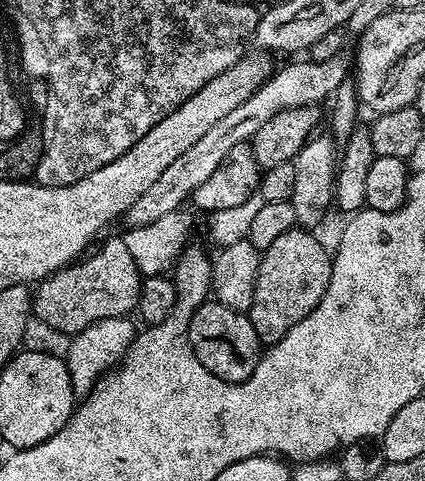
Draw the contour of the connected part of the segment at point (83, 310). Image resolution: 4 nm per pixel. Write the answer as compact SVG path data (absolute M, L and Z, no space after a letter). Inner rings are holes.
M115 237L101 243L86 257L54 271L34 288L33 315L36 320L40 319L45 326L66 337L74 337L78 331L97 321L122 320L138 308L143 279L125 241L122 237Z

